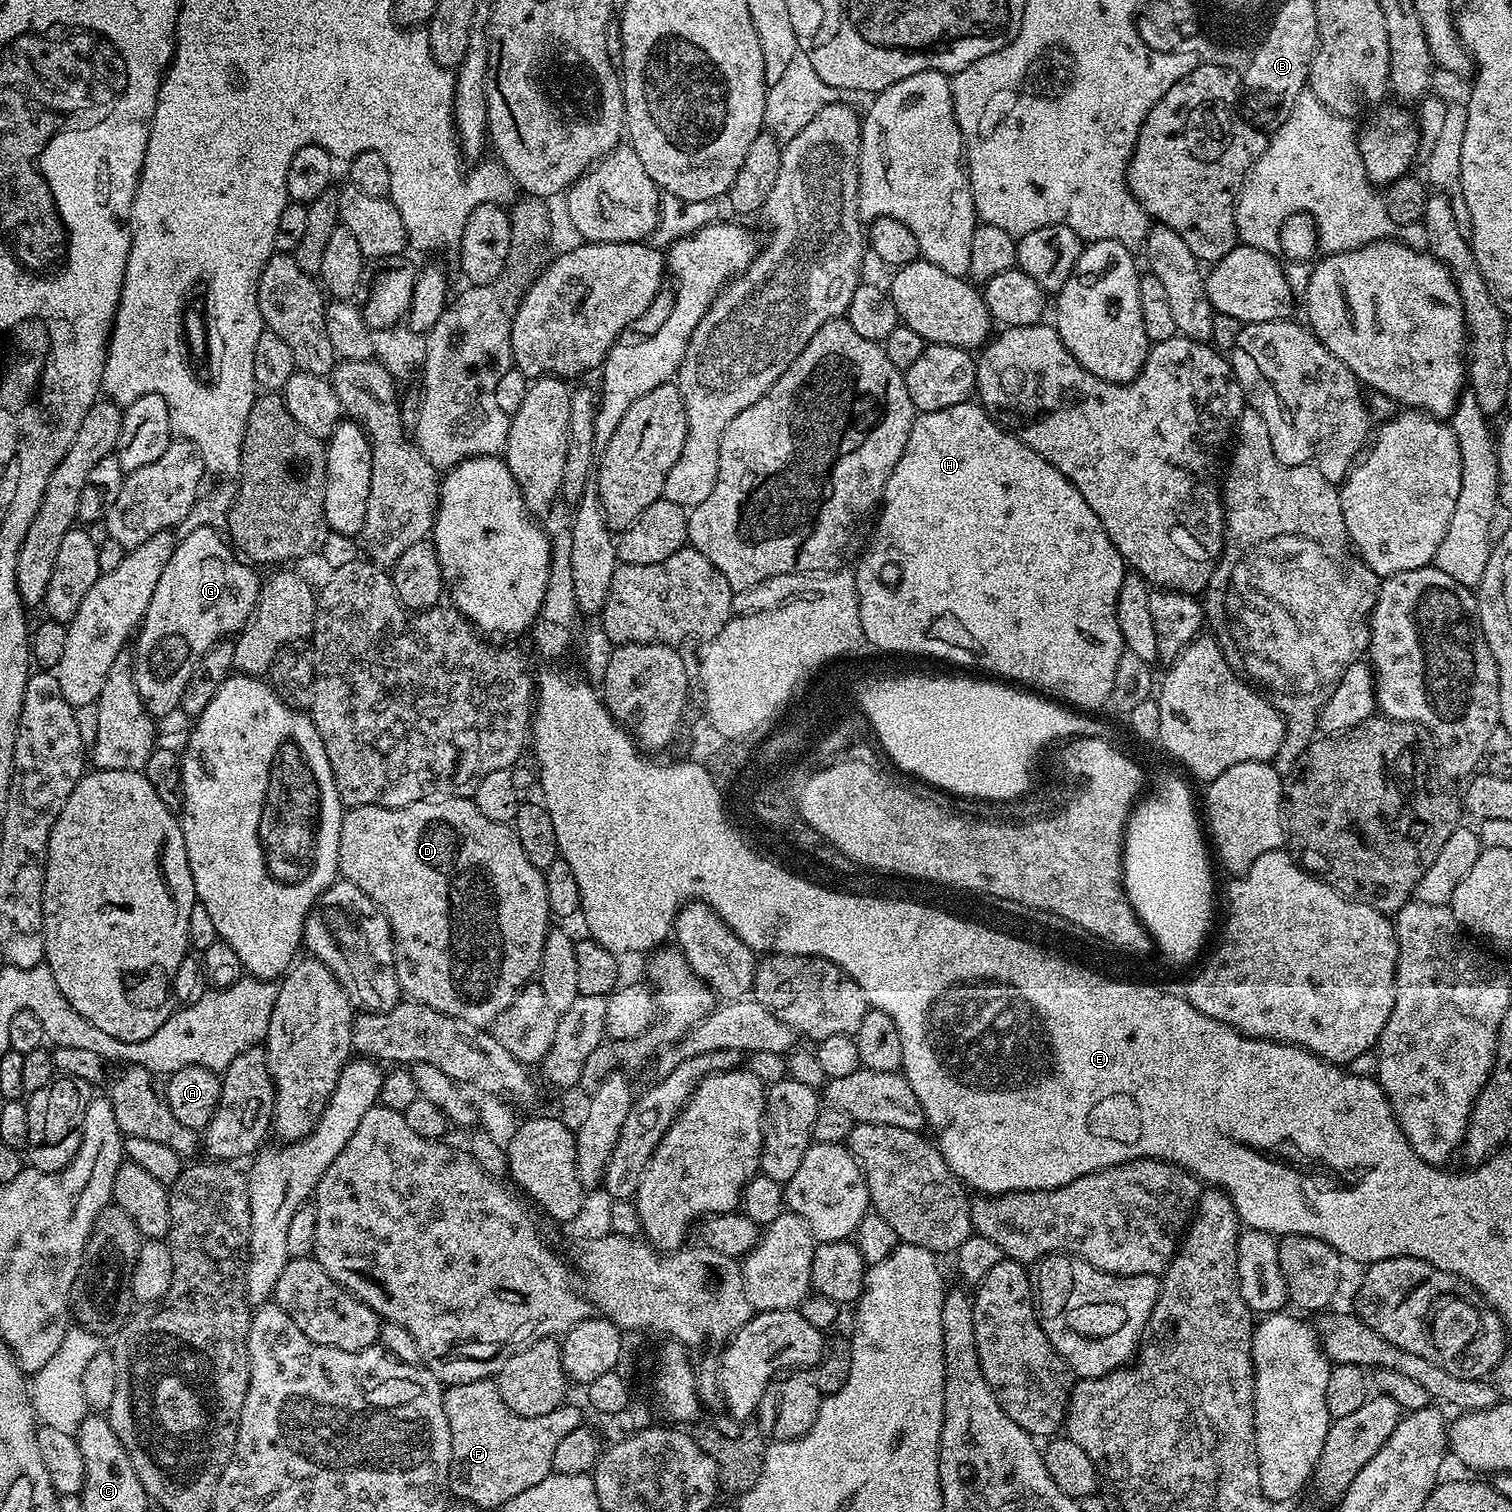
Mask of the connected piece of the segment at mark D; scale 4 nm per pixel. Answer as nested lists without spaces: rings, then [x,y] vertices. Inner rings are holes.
[[[445,796],[410,802],[406,806],[397,808],[363,804],[357,808],[347,809],[340,827],[338,866],[339,875],[354,886],[358,886],[358,890],[366,893],[386,914],[392,931],[392,944],[396,947],[396,977],[400,983],[401,993],[409,1001],[424,1003],[446,1015],[480,1026],[484,1024],[482,1023],[484,1019],[485,1021],[489,1019],[487,1006],[480,1004],[487,996],[494,995],[499,988],[515,989],[525,978],[537,975],[542,958],[542,946],[550,927],[543,871],[536,868],[534,862],[530,862],[530,858],[526,858],[526,850],[522,850],[522,842],[518,842],[516,829],[511,824],[494,822],[486,818],[486,814],[482,814],[482,810],[478,810],[478,806],[471,799],[463,796]]]

